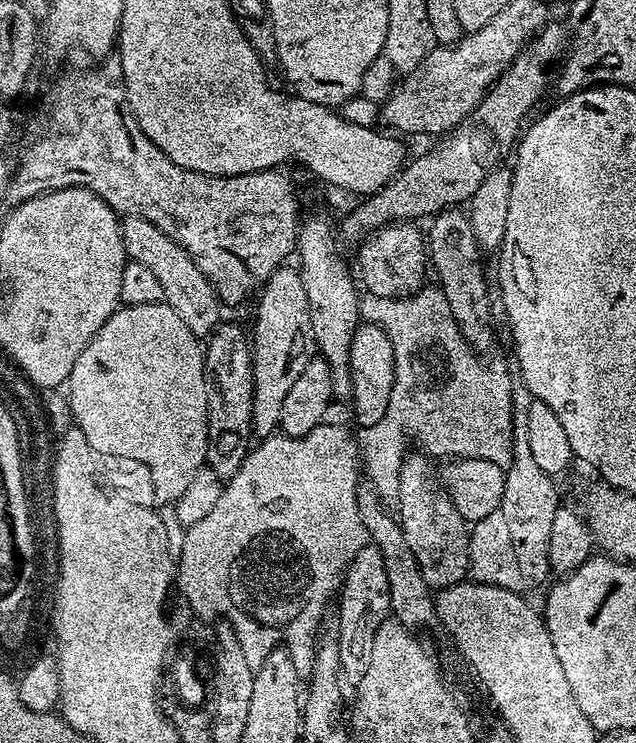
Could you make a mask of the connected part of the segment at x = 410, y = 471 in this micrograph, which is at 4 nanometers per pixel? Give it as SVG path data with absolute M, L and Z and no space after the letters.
M420 450L409 451L401 464L400 470L400 512L398 519L400 526L404 530L404 536L408 540L408 545L412 553L418 558L420 569L424 575L425 582L432 590L448 588L452 584L461 583L469 575L469 525L458 514L455 505L452 504L452 497L449 496L443 483L438 479L438 468L435 468L433 457Z

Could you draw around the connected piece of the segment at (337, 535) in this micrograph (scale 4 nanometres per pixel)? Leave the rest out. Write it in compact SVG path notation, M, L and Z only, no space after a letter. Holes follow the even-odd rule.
M325 422L319 424L310 434L305 436L286 436L283 434L273 434L259 441L260 445L253 447L248 456L244 459L244 464L226 481L224 492L214 505L214 510L202 518L202 522L194 522L184 533L184 541L178 544L178 592L185 596L192 603L195 615L200 618L223 618L232 624L235 634L240 639L241 646L249 654L255 654L263 658L274 651L275 648L285 644L290 658L293 659L294 666L301 674L311 673L312 663L316 661L316 646L318 636L315 632L319 630L320 623L324 620L324 611L328 608L328 599L337 595L341 587L344 573L348 571L348 563L359 554L361 548L366 544L366 531L364 523L356 505L356 490L360 487L362 479L362 453L357 437L340 424ZM341 568L343 572L338 572L340 580L332 580L336 570Z

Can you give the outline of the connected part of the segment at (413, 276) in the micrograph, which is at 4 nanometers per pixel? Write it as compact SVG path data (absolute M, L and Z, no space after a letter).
M393 222L377 228L371 236L359 245L360 276L369 293L380 295L382 298L413 296L425 287L424 275L430 272L430 257L426 247L426 236L420 232L415 223Z

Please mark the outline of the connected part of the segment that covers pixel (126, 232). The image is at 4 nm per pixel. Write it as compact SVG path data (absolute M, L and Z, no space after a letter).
M124 216L120 221L120 229L129 260L142 262L142 266L158 277L158 283L164 291L163 303L170 305L196 336L211 336L221 323L222 303L215 286L206 278L206 274L202 274L202 270L198 270L194 258L190 258L190 254L186 254L186 250L182 250L174 238L166 238L166 234L162 234L162 230L158 230L158 226L146 218Z

